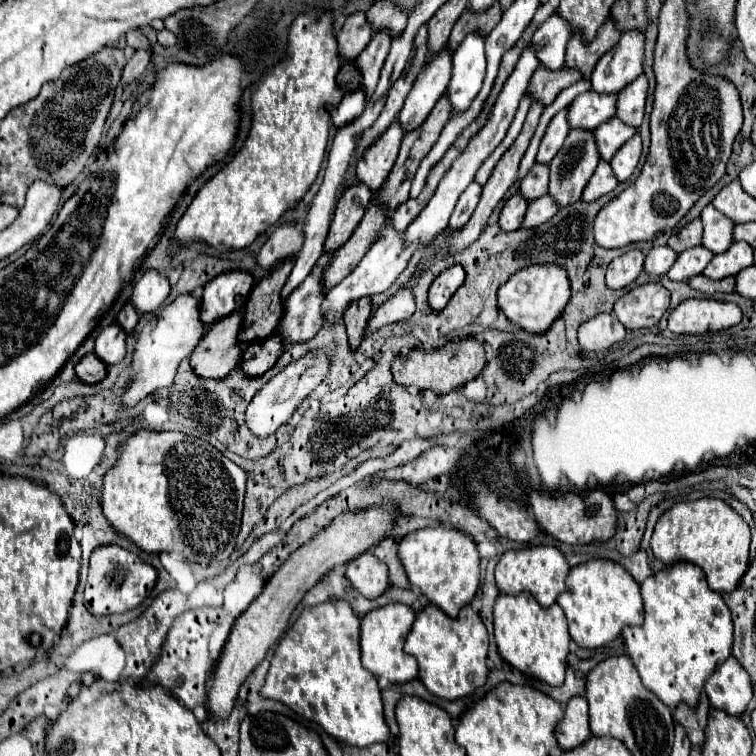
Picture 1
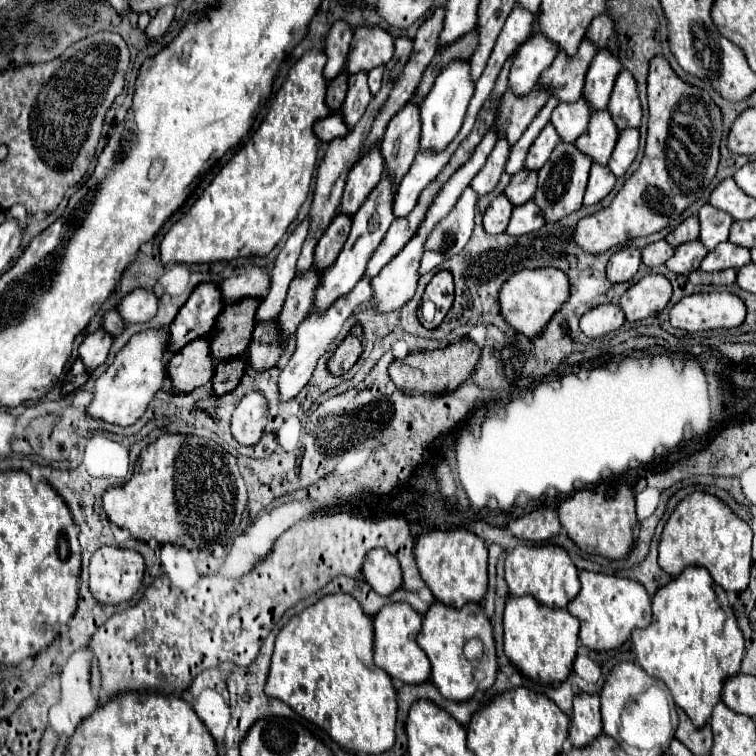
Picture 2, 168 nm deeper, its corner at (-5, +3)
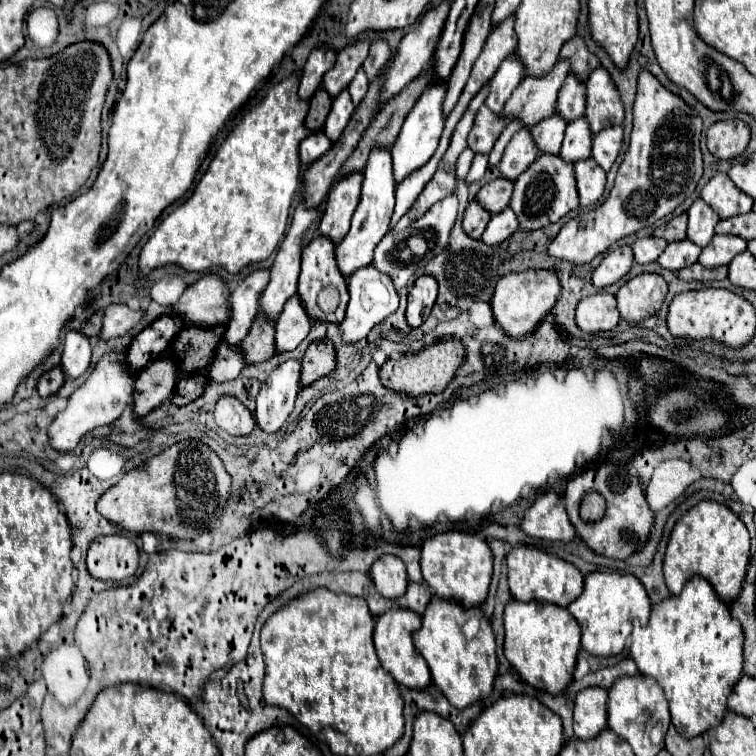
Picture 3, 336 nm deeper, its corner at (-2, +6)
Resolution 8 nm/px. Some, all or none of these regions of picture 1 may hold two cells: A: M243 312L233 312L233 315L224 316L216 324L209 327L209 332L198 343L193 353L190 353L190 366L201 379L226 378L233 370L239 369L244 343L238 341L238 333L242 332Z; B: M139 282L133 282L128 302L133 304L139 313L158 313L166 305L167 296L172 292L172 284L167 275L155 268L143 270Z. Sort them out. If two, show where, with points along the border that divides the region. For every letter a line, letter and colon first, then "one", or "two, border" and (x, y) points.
A: one
B: one

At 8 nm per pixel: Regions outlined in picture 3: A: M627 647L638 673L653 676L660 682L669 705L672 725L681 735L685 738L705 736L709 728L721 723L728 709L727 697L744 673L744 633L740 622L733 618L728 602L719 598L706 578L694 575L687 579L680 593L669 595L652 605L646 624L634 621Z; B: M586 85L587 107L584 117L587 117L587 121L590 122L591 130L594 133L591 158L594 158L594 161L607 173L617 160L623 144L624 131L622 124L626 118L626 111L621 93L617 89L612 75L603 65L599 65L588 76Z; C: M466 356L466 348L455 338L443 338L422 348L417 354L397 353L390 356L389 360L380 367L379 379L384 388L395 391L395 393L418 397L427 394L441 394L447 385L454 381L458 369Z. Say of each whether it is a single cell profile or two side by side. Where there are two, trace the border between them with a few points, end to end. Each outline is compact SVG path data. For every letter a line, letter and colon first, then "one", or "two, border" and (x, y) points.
A: one
B: two, border (621, 126), (608, 125), (594, 134)
C: one

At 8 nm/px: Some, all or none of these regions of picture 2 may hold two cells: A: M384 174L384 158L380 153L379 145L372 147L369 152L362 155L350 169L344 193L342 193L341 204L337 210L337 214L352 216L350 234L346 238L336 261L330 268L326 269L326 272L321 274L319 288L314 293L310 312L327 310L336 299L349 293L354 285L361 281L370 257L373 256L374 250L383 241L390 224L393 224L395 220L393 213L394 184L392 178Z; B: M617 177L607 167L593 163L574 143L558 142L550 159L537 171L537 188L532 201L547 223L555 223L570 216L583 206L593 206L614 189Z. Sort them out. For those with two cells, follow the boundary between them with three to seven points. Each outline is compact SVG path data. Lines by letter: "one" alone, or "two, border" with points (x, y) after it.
A: two, border (384, 175), (368, 196), (353, 216)
B: two, border (593, 163), (588, 171), (585, 191), (582, 197), (583, 205)

